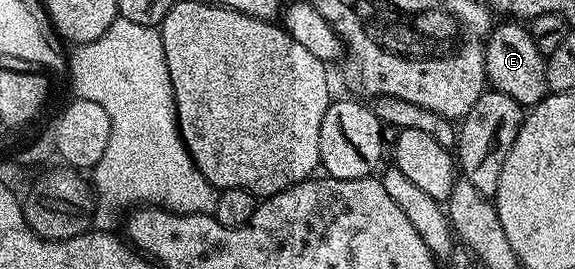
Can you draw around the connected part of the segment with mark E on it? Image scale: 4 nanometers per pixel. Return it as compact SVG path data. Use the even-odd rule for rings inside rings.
M504 20L488 35L488 42L484 45L486 52L486 72L491 89L509 94L521 107L537 106L549 93L546 72L544 71L545 55L534 44L527 25L516 20Z

